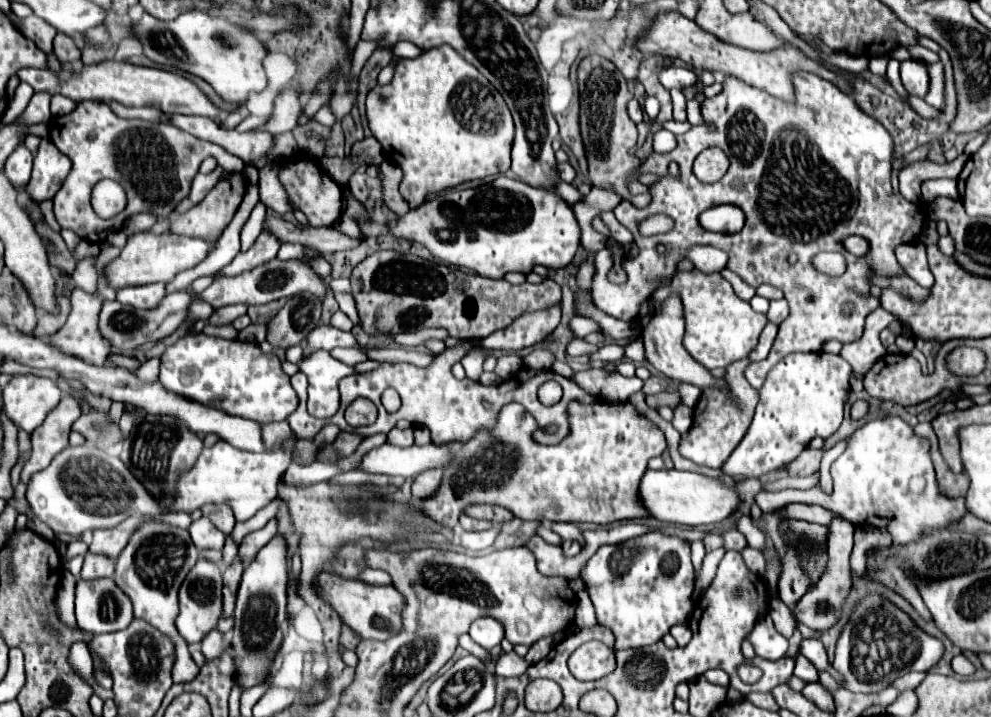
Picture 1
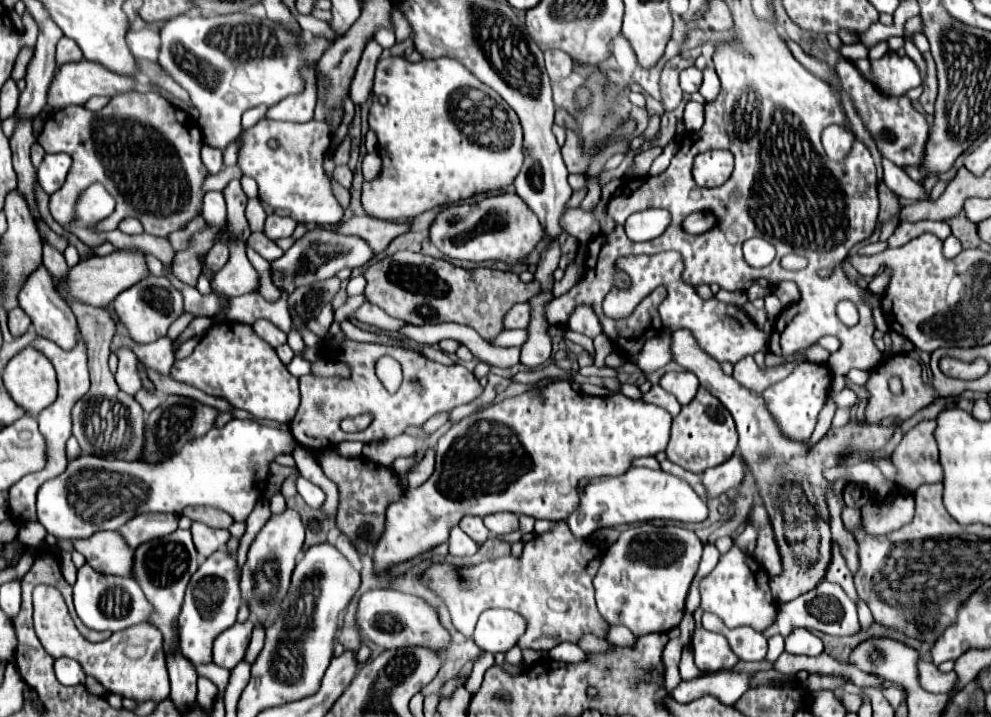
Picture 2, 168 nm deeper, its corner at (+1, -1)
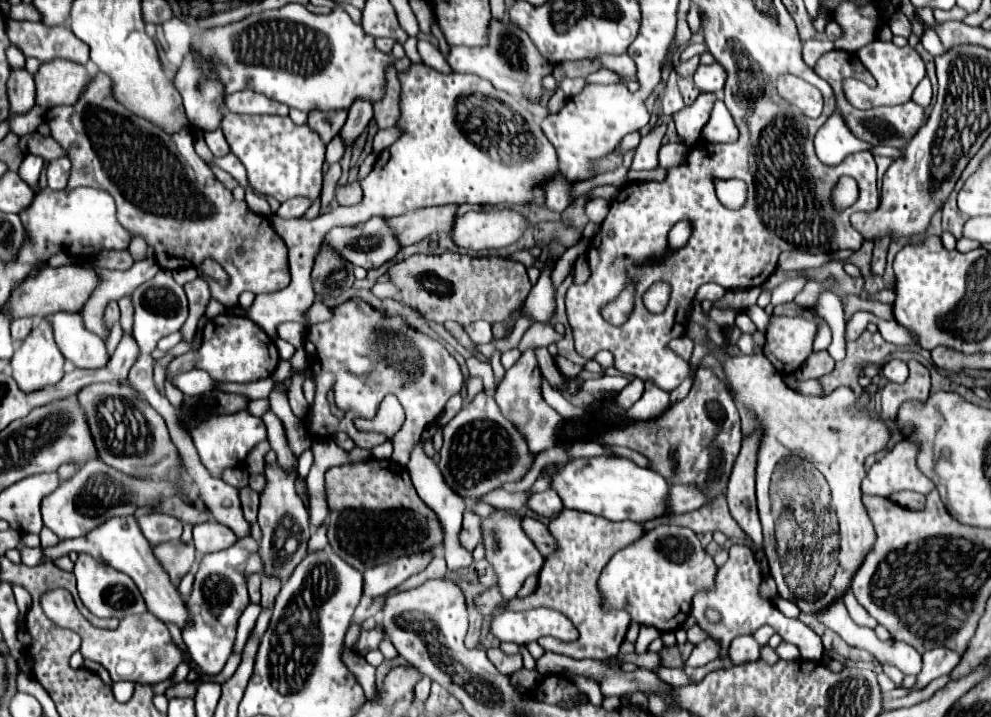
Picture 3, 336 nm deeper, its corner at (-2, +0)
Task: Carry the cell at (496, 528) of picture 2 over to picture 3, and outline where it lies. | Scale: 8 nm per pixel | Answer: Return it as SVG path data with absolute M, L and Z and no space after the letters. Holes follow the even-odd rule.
M527 516L527 518L523 518L521 526L525 528L525 534L533 540L533 544L537 546L537 550L539 550L543 556L547 556L549 552L553 552L555 542L553 542L551 534L547 532L547 526L545 526L545 524L541 524L539 520Z

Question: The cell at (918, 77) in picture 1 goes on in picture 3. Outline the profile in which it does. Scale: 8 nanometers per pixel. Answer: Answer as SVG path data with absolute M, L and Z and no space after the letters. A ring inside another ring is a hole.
M873 40L871 44L863 46L857 56L861 58L863 66L873 74L873 78L877 80L877 85L874 89L868 89L865 83L854 78L847 78L854 90L845 90L847 100L861 110L867 108L877 108L877 106L897 106L897 104L905 104L911 100L911 94L915 90L915 86L925 78L925 64L921 60L921 56L905 46L899 48L893 42L881 42L881 40Z

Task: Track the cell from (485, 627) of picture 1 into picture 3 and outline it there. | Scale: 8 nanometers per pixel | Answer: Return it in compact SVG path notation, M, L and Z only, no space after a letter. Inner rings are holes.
M535 608L527 612L503 612L491 620L489 634L499 642L529 644L541 636L555 636L561 640L575 640L577 628L561 612L549 608Z

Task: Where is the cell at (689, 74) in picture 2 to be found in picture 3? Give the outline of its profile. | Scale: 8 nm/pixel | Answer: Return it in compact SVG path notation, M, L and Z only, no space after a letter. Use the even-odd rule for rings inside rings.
M701 64L701 66L695 70L693 82L695 82L695 86L697 86L701 92L713 92L713 94L721 96L725 78L727 78L727 74L725 74L723 66L719 66L719 64L703 66L703 64Z

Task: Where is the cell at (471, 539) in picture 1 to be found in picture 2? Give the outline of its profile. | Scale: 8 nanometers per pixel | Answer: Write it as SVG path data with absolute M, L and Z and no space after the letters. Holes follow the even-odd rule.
M452 527L448 539L448 551L454 557L466 557L466 555L474 555L478 551L478 545L474 545L474 541L460 527Z

